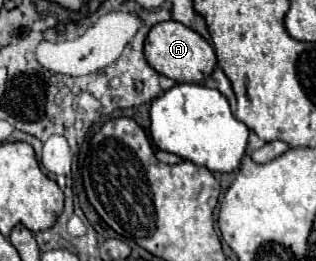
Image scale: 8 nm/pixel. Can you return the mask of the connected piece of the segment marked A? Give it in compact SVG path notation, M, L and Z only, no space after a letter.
M175 20L159 22L149 30L145 38L145 58L149 66L155 68L159 74L175 82L195 82L195 84L201 84L213 72L217 62L211 44L203 36L199 36L197 32Z

